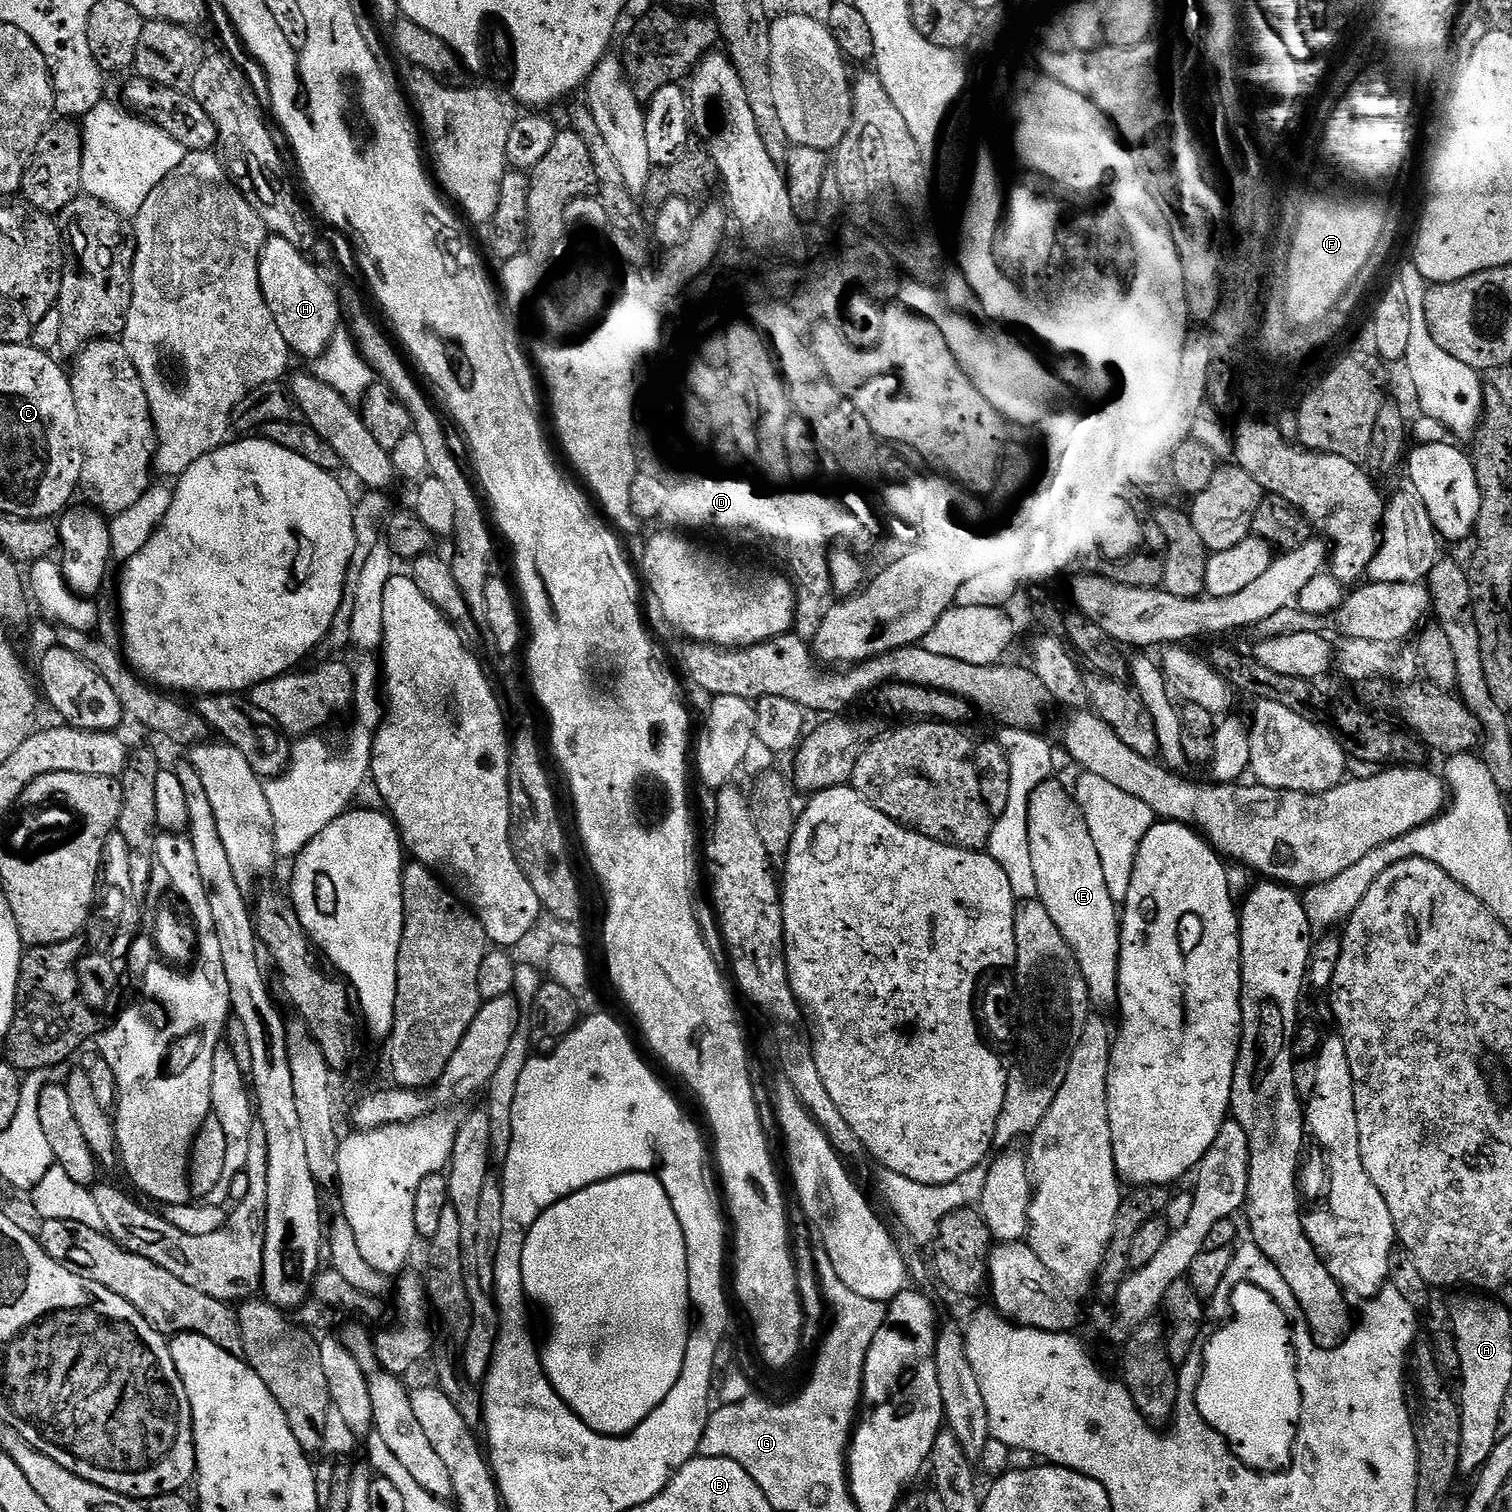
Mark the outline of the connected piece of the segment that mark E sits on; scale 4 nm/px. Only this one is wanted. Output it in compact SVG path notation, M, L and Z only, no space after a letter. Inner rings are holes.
M1053 778L1044 782L1042 786L1038 786L1038 790L1034 790L1034 794L1028 803L1030 862L1034 862L1034 879L1038 882L1038 899L1042 906L1046 906L1046 914L1050 914L1050 918L1054 918L1054 926L1058 926L1062 938L1066 938L1066 942L1072 948L1073 954L1076 955L1078 966L1086 978L1089 1001L1091 1001L1093 1005L1115 1005L1120 990L1120 916L1118 915L1118 905L1110 898L1110 890L1106 890L1106 878L1102 875L1102 861L1098 858L1098 849L1094 846L1094 838L1090 838L1090 826L1086 826L1086 818L1082 814L1080 807L1076 804L1075 795L1073 795L1069 789L1067 792L1067 790L1059 784L1058 780L1059 779Z

